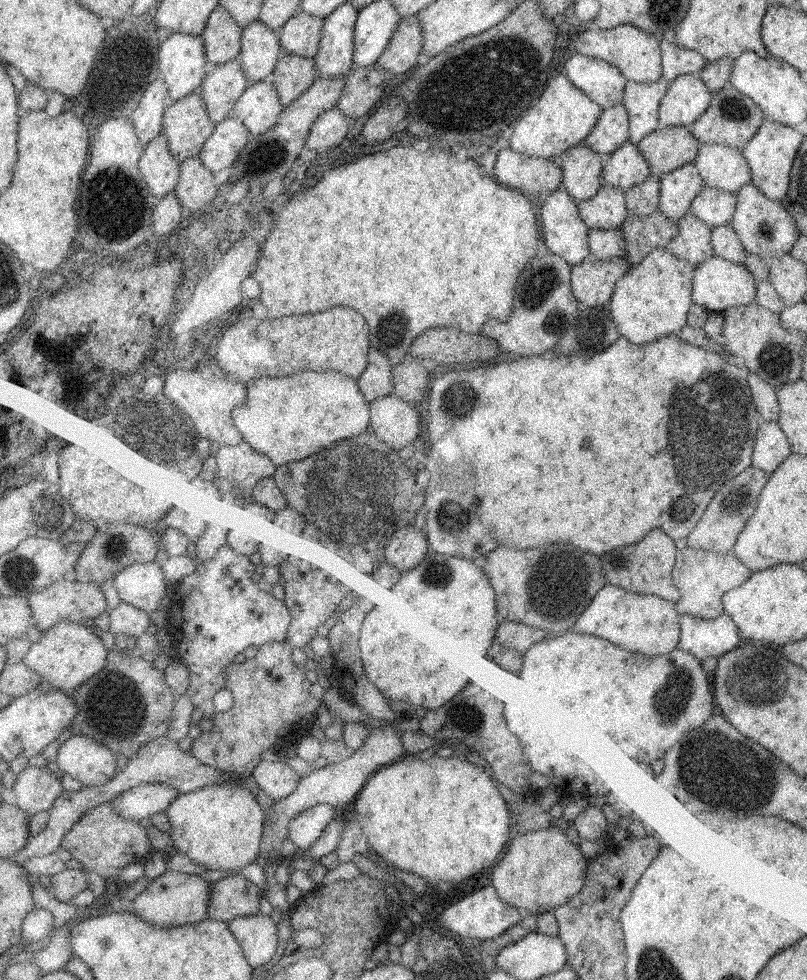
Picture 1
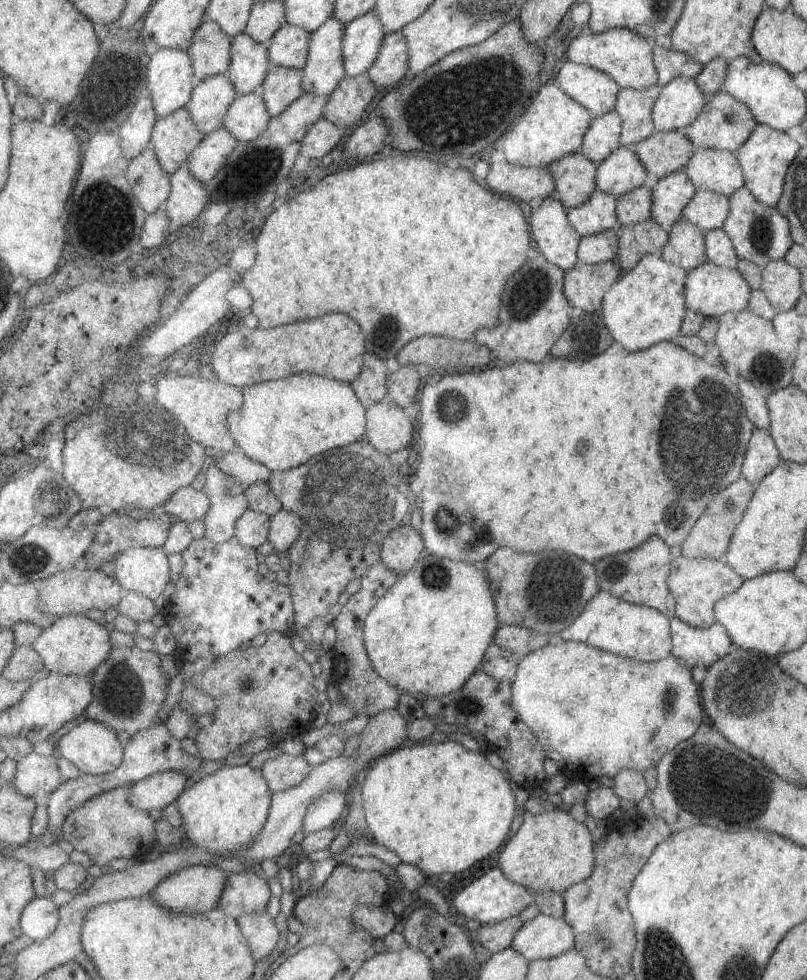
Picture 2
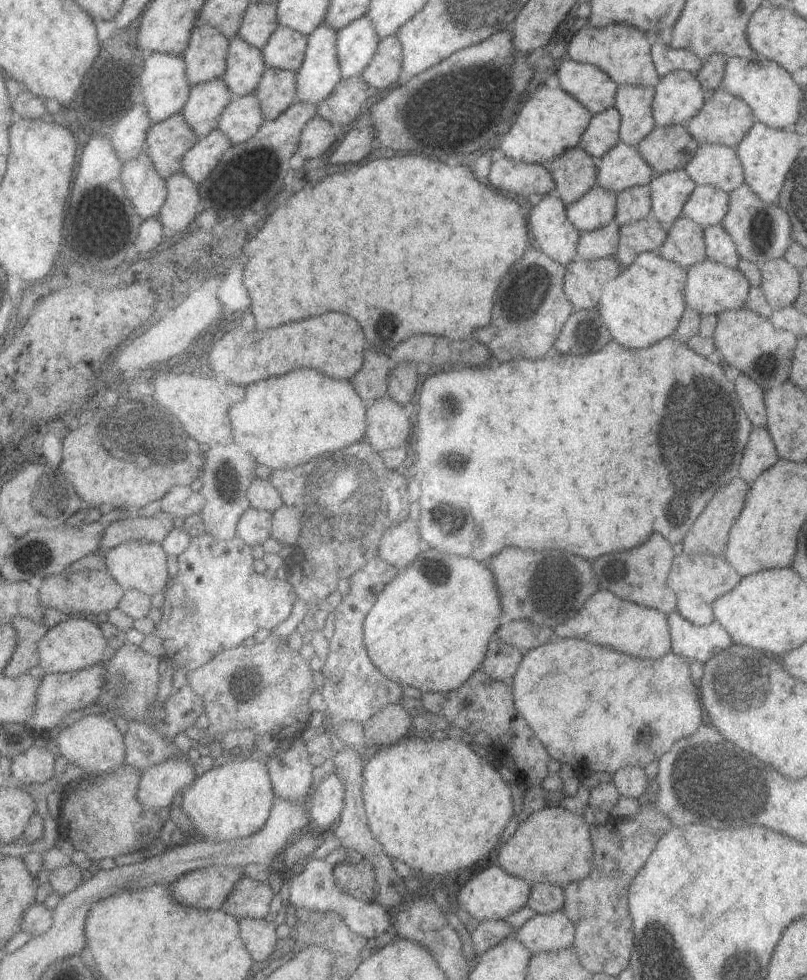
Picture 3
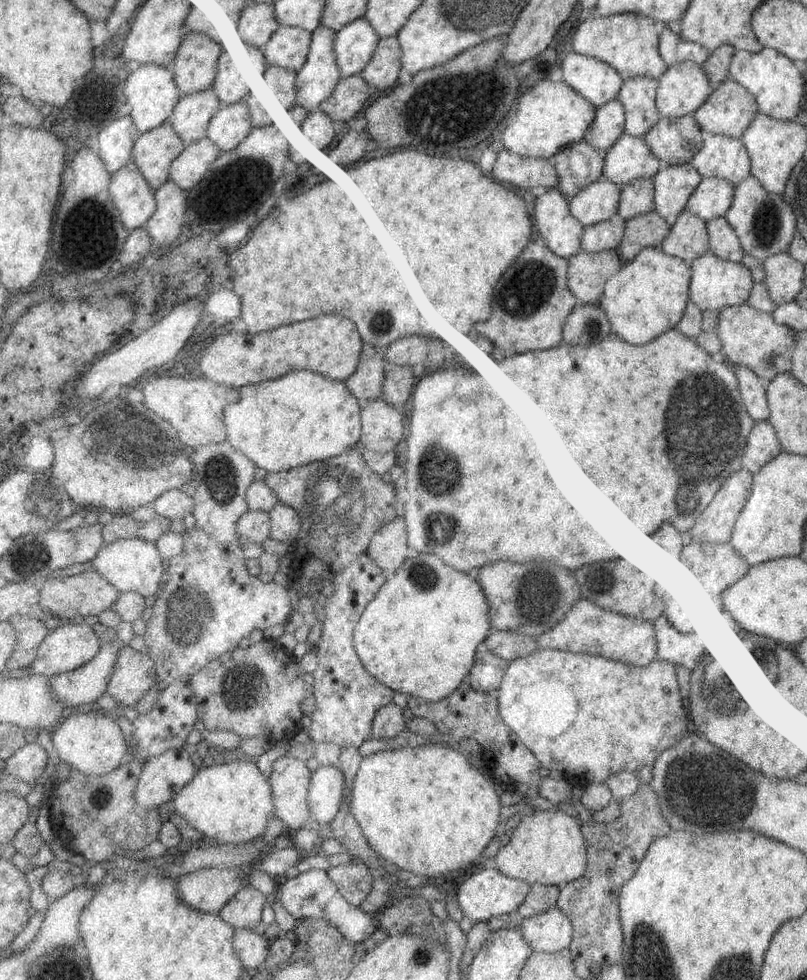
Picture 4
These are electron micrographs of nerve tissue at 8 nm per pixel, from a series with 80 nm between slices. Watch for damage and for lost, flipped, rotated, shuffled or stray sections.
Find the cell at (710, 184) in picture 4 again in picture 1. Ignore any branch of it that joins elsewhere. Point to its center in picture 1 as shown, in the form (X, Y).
(714, 207)

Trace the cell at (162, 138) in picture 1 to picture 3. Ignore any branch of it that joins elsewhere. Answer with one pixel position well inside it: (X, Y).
(143, 181)

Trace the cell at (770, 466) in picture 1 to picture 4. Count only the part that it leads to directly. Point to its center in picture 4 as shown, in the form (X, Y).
(763, 445)

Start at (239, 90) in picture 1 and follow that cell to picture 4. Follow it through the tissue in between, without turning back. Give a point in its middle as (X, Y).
(193, 118)

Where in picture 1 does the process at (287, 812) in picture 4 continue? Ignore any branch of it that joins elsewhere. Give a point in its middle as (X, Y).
(275, 779)

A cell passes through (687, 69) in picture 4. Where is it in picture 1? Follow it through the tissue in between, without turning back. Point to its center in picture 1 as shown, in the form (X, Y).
(688, 99)

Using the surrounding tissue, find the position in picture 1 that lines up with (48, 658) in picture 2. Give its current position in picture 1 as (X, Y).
(41, 669)

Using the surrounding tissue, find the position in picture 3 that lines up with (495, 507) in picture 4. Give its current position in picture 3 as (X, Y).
(508, 496)

